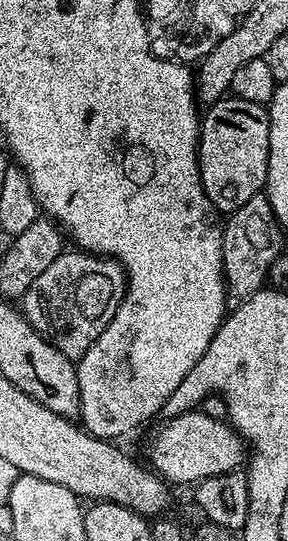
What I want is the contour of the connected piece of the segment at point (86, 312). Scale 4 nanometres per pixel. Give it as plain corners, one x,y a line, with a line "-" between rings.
84,251
72,252
61,252
55,261
31,283
31,287
28,287
23,298
23,304
25,304
23,312
29,321
29,326
36,333
47,335
47,340
56,349
63,351
63,355
80,359
87,351
87,347
91,347
91,343
95,343
95,339
103,335
107,323
111,323
115,311
125,300
127,282
124,269
115,259
102,259

